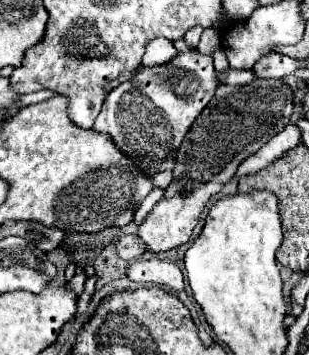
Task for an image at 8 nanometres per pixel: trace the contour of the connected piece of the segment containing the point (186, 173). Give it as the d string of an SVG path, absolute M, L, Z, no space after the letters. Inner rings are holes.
M257 79L257 81L253 81L249 85L241 85L241 87L239 85L219 85L215 91L215 97L203 109L199 119L195 119L195 123L191 125L191 131L185 135L185 139L177 151L173 181L165 189L165 195L151 209L151 213L143 219L143 223L137 227L135 235L143 241L147 251L161 253L161 251L169 251L173 247L187 243L199 221L199 215L201 215L205 203L215 193L221 191L223 183L227 183L235 175L239 163L245 157L257 153L271 137L275 137L279 131L283 131L283 127L289 123L291 111L293 111L293 89L283 79Z

